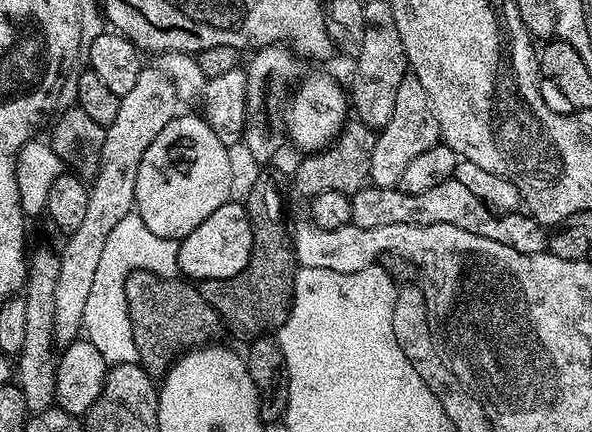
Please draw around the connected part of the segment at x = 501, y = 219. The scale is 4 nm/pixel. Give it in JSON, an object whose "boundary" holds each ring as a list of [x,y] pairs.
{"boundary":[[[456,179],[442,182],[440,186],[435,186],[432,190],[427,190],[422,194],[404,193],[397,186],[392,188],[365,186],[350,196],[350,205],[352,206],[352,222],[357,228],[393,226],[396,222],[451,224],[460,226],[477,236],[492,238],[492,242],[504,242],[504,246],[512,246],[512,250],[520,250],[529,256],[547,251],[547,229],[533,216],[523,214],[518,210],[499,214],[491,210],[480,198],[476,198],[472,190],[460,186],[460,182]]]}

